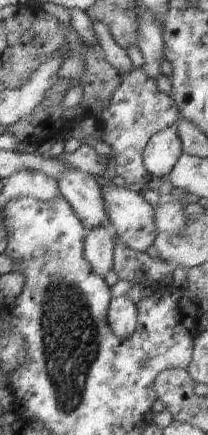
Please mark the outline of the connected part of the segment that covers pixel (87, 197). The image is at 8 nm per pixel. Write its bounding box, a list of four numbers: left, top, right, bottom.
[56,166,109,230]

